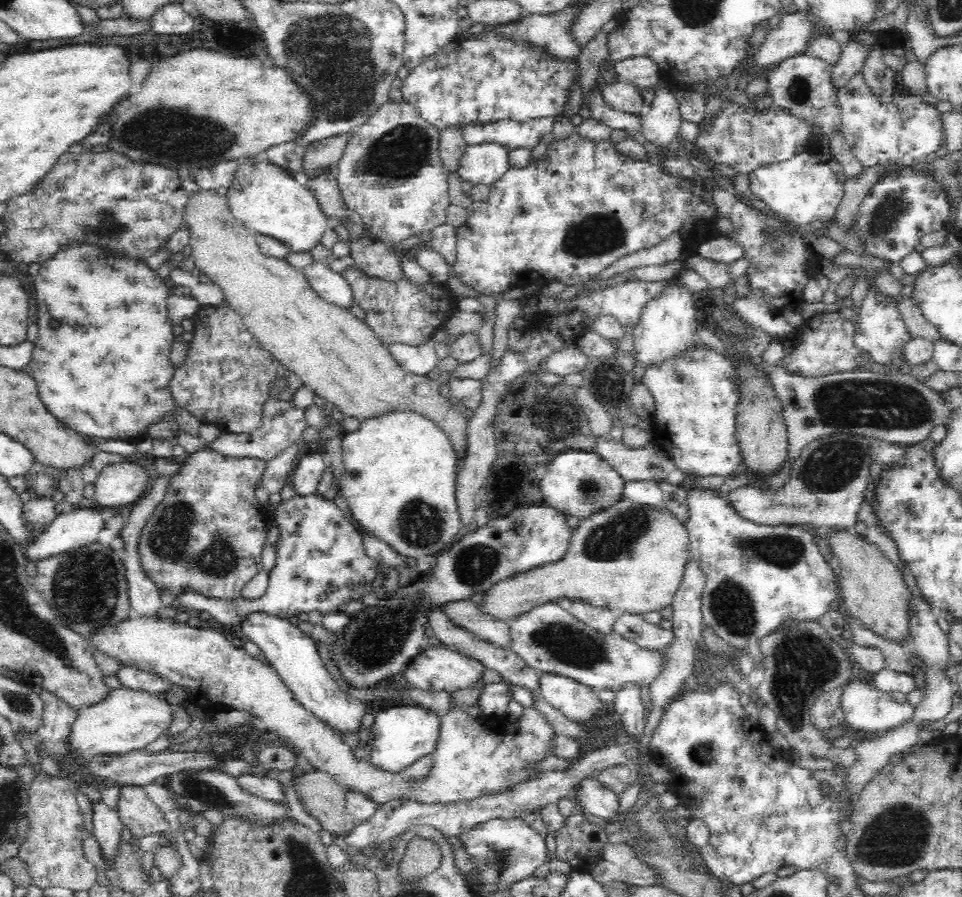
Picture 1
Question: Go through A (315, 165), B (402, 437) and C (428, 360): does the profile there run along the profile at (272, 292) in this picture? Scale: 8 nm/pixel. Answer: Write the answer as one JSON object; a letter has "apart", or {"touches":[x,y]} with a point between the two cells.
{"A":"apart","B":{"touches":[427,418]},"C":{"touches":[399,364]}}

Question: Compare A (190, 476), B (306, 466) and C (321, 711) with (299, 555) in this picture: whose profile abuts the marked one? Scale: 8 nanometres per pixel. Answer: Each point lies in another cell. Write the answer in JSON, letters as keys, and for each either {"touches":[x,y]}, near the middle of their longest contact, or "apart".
{"A":{"touches":[208,598]},"B":{"touches":[305,494]},"C":{"touches":[263,614]}}

